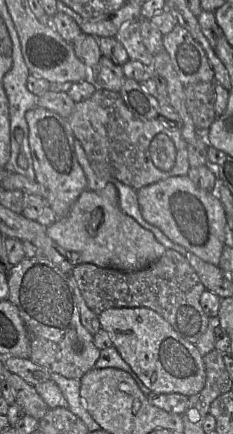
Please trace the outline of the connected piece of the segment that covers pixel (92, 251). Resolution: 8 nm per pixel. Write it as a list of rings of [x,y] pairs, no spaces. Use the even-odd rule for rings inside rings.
[[[112,183],[100,191],[83,191],[68,214],[47,226],[46,232],[57,245],[71,253],[71,260],[77,260],[77,264],[91,263],[122,272],[142,270],[166,251],[149,230],[119,208],[118,192]]]

